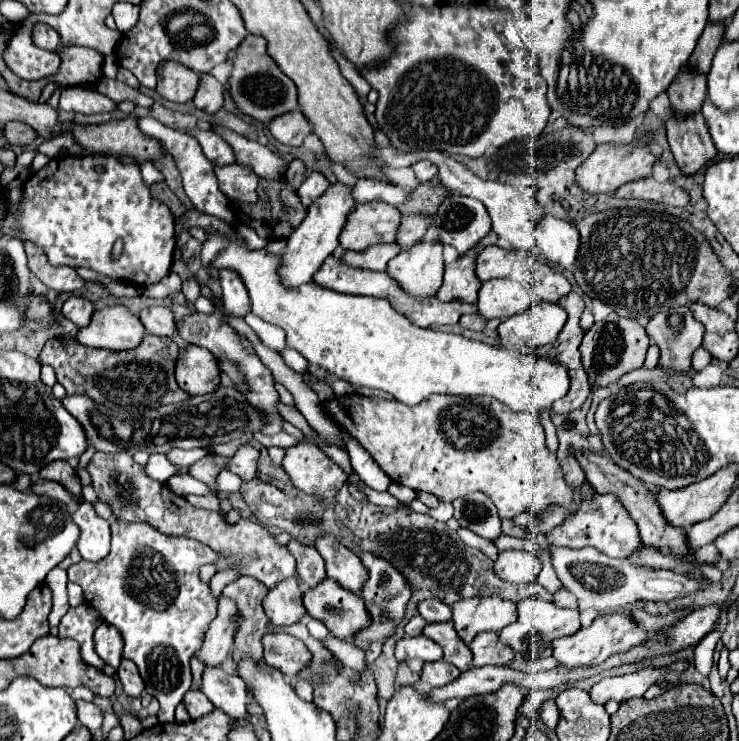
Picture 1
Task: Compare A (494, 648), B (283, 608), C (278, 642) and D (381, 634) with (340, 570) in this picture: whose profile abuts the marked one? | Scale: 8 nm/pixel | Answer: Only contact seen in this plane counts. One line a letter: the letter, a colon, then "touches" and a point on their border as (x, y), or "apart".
A: apart
B: apart
C: apart
D: touches (366, 572)

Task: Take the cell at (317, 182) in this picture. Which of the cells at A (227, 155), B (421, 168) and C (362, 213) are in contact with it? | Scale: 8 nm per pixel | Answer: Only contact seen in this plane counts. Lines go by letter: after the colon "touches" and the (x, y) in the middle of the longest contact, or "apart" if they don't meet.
A: apart
B: apart
C: apart

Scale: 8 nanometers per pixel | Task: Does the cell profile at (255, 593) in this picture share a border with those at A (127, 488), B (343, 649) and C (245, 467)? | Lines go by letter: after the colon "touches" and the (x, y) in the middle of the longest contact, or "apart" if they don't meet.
A: touches (255, 579)
B: apart
C: apart

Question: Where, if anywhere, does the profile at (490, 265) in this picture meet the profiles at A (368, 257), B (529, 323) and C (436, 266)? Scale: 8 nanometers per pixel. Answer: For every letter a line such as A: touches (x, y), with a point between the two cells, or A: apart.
A: apart
B: apart
C: apart

